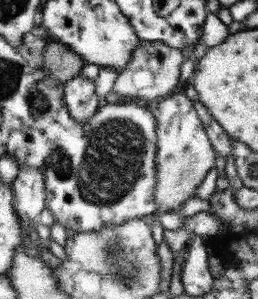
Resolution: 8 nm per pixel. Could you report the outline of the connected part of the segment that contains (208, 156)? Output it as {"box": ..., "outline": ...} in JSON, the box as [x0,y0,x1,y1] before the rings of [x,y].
{"box":[154,94,218,214],"outline":[[[171,94],[160,101],[154,111],[158,123],[157,209],[161,214],[179,213],[182,205],[196,196],[198,187],[206,184],[210,171],[216,168],[218,157],[197,108],[186,94]]]}

